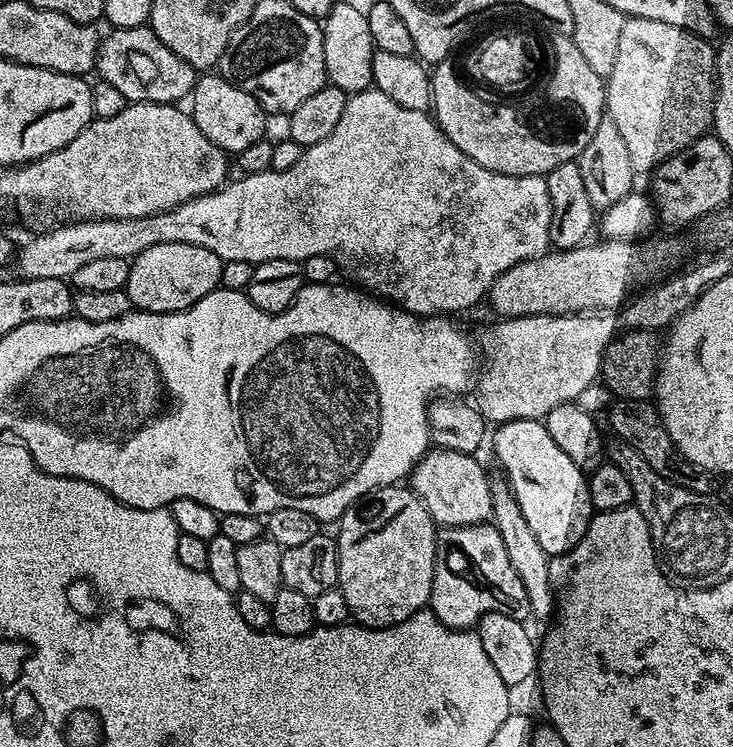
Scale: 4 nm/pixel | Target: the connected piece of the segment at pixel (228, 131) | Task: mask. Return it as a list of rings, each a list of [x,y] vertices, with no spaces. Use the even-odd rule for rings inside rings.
[[[219,74],[201,75],[192,87],[190,103],[190,115],[198,130],[202,130],[202,134],[206,134],[206,138],[210,138],[210,142],[214,142],[214,146],[223,152],[235,154],[246,150],[246,146],[265,139],[264,107],[250,94],[246,94],[246,90],[238,90],[238,86]]]

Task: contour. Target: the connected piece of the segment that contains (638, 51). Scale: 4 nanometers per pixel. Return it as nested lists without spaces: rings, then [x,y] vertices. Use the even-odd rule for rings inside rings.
[[[630,16],[625,19],[614,70],[610,70],[606,78],[606,116],[618,125],[618,131],[630,149],[633,173],[651,173],[674,154],[685,152],[699,136],[705,135],[712,128],[716,105],[717,49],[708,44],[711,43],[703,36],[678,26],[669,26],[667,22],[654,22],[654,18]]]

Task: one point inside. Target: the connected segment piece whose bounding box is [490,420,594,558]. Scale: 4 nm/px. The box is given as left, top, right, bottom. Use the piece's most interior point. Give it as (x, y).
(552, 493)

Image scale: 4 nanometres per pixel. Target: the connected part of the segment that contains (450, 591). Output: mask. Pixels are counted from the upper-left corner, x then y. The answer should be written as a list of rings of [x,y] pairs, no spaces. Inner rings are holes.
[[[495,524],[441,527],[437,531],[434,582],[428,604],[438,622],[461,630],[471,629],[487,612],[506,614],[515,620],[524,620],[529,615],[526,586],[522,586],[522,578],[510,566],[502,534],[498,534]]]

